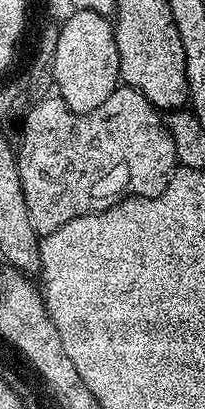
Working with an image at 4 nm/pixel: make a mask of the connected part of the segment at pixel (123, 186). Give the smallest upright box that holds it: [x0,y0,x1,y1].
[19,84,176,238]

